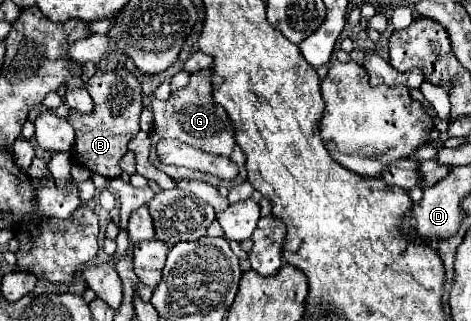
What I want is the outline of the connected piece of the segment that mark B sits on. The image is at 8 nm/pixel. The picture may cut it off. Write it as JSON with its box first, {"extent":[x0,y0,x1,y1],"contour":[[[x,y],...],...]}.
{"extent":[68,66,144,178],"contour":[[[118,66],[114,72],[96,70],[96,74],[86,82],[86,90],[96,104],[94,112],[78,114],[72,110],[68,116],[68,122],[76,130],[74,160],[106,178],[118,178],[122,174],[120,160],[128,152],[128,142],[140,132],[140,112],[144,108],[140,82],[124,66]]]}

